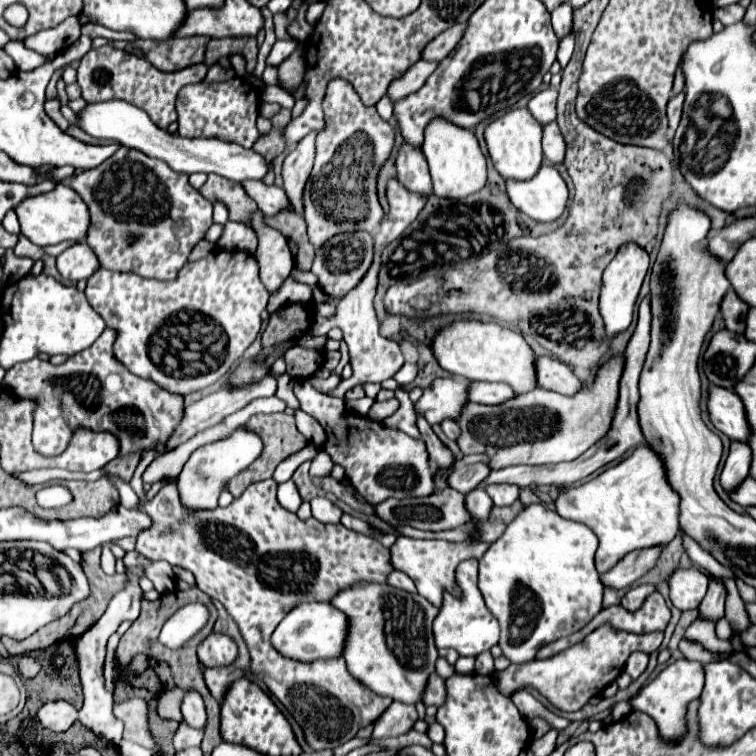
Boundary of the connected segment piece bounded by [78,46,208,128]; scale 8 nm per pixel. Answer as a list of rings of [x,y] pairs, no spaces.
[[[102,46],[102,48],[90,50],[80,60],[78,84],[82,88],[82,98],[88,104],[106,102],[106,100],[126,100],[126,102],[142,108],[158,128],[168,128],[168,124],[172,124],[176,120],[174,102],[176,102],[178,90],[186,84],[202,82],[206,72],[208,72],[206,64],[192,64],[178,72],[160,72],[158,68],[148,64],[144,58],[138,58],[126,50]]]

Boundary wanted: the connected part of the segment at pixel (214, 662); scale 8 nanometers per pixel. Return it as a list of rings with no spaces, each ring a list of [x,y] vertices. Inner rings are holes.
[[[214,632],[200,644],[198,658],[204,668],[230,666],[238,658],[238,646],[230,636]]]

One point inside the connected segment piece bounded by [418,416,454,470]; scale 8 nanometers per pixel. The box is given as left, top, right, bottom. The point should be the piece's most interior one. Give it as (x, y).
(439, 454)

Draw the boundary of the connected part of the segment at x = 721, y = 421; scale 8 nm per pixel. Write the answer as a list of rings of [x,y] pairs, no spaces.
[[[710,386],[708,412],[712,424],[722,434],[736,442],[748,442],[748,434],[752,432],[748,430],[748,418],[744,418],[744,406],[736,392],[720,386]]]

